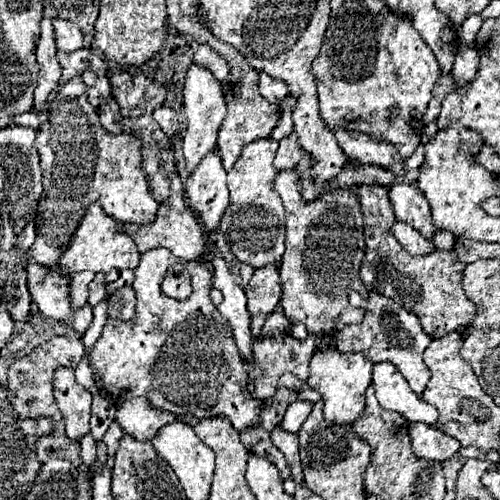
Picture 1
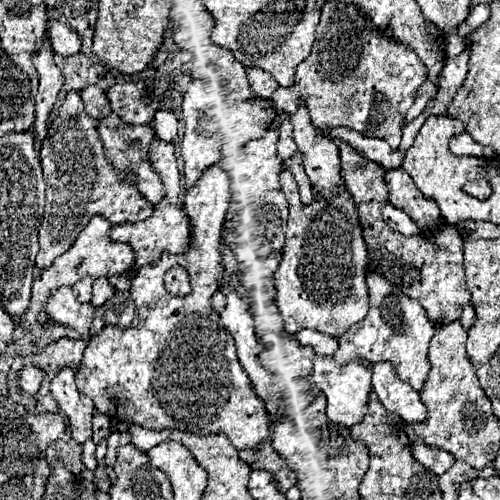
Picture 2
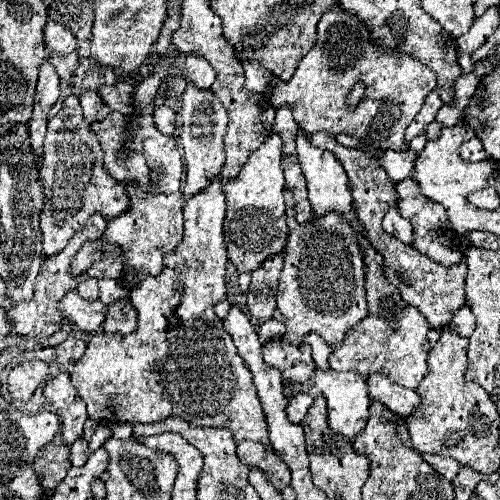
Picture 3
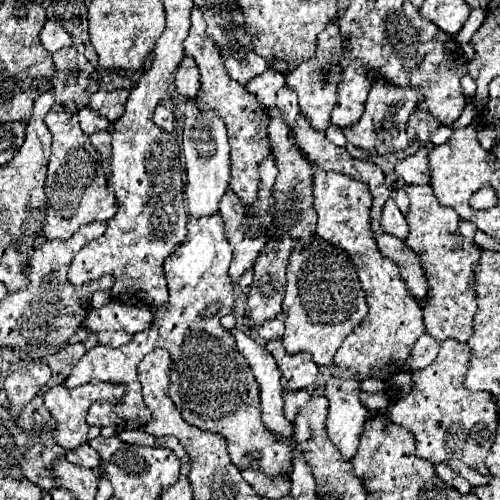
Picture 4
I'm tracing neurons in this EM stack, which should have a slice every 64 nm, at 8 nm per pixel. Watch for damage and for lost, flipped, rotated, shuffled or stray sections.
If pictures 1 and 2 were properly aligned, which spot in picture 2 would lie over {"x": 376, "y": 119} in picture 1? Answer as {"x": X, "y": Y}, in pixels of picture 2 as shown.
{"x": 364, "y": 115}

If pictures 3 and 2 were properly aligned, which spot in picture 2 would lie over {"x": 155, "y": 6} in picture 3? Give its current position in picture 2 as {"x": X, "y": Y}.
{"x": 159, "y": 10}

